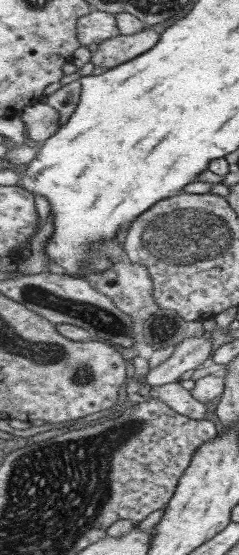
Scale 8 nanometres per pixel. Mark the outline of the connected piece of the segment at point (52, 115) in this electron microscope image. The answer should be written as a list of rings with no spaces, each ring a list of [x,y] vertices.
[[[33,103],[31,106],[26,106],[18,115],[28,131],[27,140],[32,144],[46,141],[61,126],[58,122],[58,111],[48,104]]]

